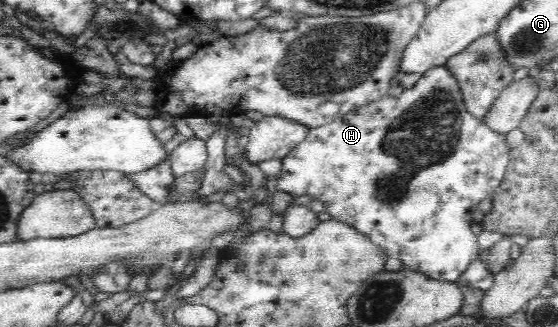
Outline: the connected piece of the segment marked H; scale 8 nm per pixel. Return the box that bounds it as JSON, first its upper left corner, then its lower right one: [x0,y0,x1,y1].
[273,67,512,281]

